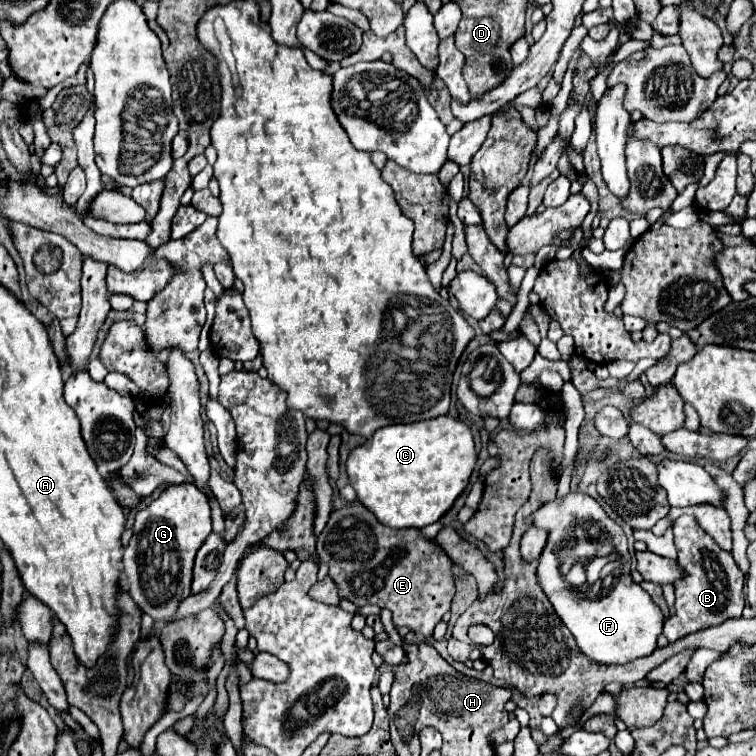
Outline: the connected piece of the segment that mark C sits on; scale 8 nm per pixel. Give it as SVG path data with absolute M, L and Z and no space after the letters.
M439 416L415 424L393 424L379 428L371 440L353 448L347 458L349 484L357 492L357 500L377 516L377 520L391 528L423 528L437 522L465 490L477 460L473 436L467 424L451 416Z

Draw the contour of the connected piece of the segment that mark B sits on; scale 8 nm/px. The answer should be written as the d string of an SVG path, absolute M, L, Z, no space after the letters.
M681 516L673 524L675 534L675 546L677 546L677 560L689 574L681 582L675 584L675 616L665 620L663 634L669 638L669 642L683 638L691 632L697 632L707 626L721 624L729 618L741 616L741 610L745 606L743 596L743 584L745 576L733 562L731 552L723 550L699 524L693 516Z

